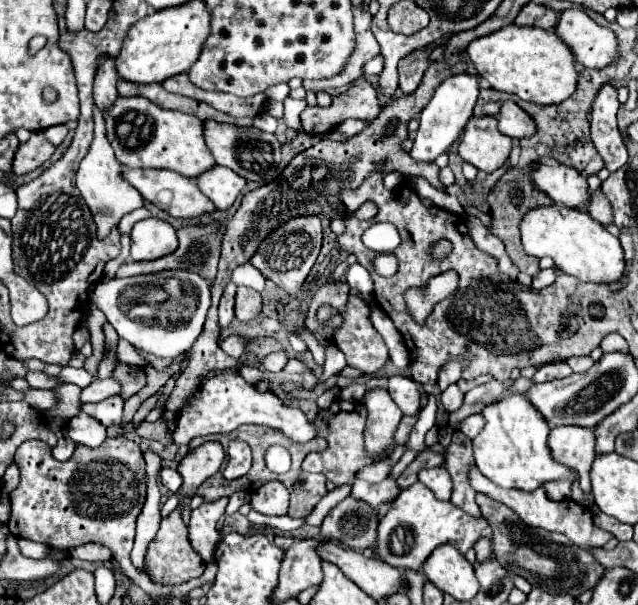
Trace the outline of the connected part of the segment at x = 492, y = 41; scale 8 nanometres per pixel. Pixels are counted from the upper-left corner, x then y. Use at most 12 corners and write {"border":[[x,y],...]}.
{"border":[[510,24],[466,54],[492,88],[534,104],[574,94],[554,32]]}

